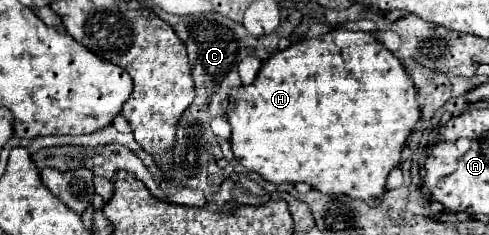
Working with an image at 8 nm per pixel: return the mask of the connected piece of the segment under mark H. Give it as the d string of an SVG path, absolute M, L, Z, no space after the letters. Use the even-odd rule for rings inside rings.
M336 28L330 34L274 52L262 64L256 80L240 86L236 96L230 98L226 118L232 126L230 144L234 158L264 180L274 184L308 182L324 194L348 194L368 202L382 196L388 172L400 164L408 128L418 122L420 108L410 76L390 50L370 32Z

